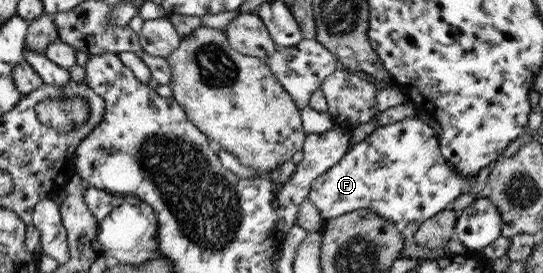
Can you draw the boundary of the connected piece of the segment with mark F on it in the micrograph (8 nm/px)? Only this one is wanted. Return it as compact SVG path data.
M405 118L394 124L378 126L367 138L357 142L336 164L313 180L308 197L324 221L364 208L401 228L409 222L417 221L420 224L437 212L450 208L453 201L459 195L469 192L473 184L473 179L461 179L439 155L436 134L429 125Z

